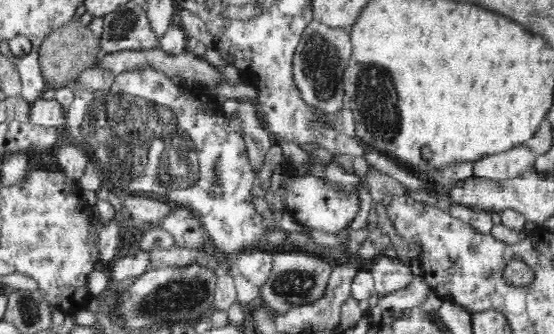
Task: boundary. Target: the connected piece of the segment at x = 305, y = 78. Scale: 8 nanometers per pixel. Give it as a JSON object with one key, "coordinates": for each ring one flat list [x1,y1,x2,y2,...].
{"coordinates":[[315,20,305,27,293,58,292,73,293,84,307,106,314,110,320,109,330,117,337,116,344,109,342,76,352,51,349,28,327,26]]}

